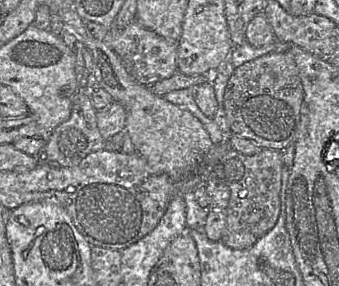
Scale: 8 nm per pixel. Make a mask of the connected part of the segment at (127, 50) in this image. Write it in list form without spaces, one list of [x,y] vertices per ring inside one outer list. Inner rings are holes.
[[[136,21],[130,23],[123,30],[109,28],[106,41],[119,56],[127,72],[139,84],[151,86],[171,77],[178,71],[176,61],[178,41],[169,41]]]

